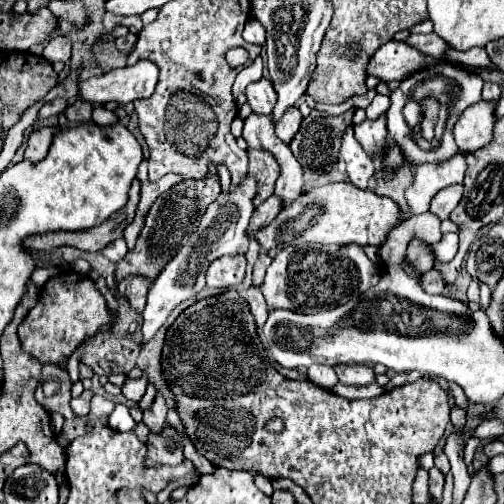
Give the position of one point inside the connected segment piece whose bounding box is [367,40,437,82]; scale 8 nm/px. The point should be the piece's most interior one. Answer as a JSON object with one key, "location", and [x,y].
{"location":[393,61]}

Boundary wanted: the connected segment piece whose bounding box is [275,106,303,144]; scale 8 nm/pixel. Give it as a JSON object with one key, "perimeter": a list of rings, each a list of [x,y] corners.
{"perimeter":[[[289,108],[289,112],[285,112],[285,116],[281,118],[281,122],[277,122],[275,124],[275,134],[283,140],[283,142],[291,142],[293,140],[293,136],[297,134],[297,130],[299,130],[299,126],[301,126],[301,120],[303,120],[303,116],[301,116],[301,112],[299,112],[299,108]]]}

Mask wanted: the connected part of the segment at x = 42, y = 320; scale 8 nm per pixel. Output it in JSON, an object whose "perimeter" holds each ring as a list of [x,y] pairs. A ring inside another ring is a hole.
{"perimeter":[[[59,274],[51,278],[37,302],[35,308],[29,310],[27,318],[19,326],[19,340],[27,354],[35,356],[41,364],[65,362],[73,350],[87,338],[93,336],[101,324],[109,322],[109,310],[105,298],[95,288],[93,280],[83,274]]]}

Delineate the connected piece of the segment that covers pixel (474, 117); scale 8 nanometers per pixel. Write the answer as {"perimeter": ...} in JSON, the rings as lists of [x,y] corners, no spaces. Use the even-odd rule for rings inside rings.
{"perimeter":[[[481,100],[469,106],[463,116],[457,120],[453,136],[461,152],[475,152],[493,140],[493,124],[497,122],[495,116],[497,102]]]}

